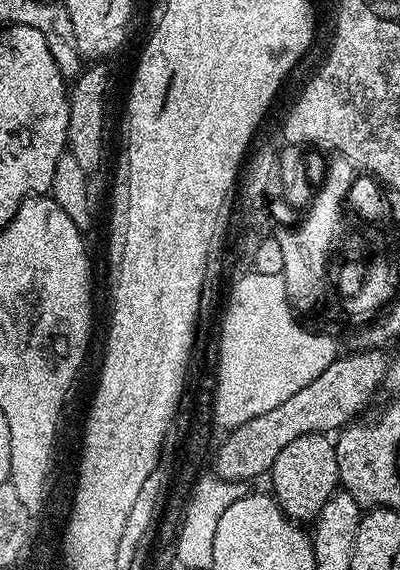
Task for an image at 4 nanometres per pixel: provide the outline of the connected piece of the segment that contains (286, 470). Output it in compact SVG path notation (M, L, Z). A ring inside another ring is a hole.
M319 432L303 434L303 438L295 438L295 442L279 450L279 458L275 458L271 469L272 476L271 495L281 511L294 522L316 521L323 506L327 506L327 498L338 491L341 483L337 445L328 435Z

